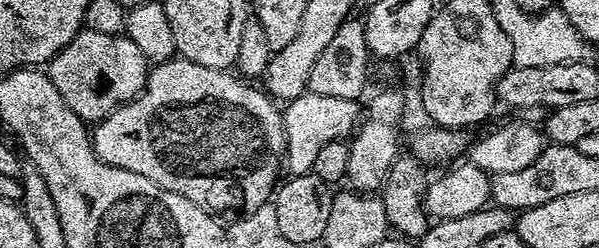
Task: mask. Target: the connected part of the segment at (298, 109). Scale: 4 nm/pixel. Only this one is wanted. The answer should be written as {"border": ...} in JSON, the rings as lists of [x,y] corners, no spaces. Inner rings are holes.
{"border":[[[310,90],[305,91],[296,99],[287,100],[282,111],[286,137],[284,167],[287,174],[289,176],[309,174],[314,165],[314,157],[318,157],[318,149],[322,149],[322,145],[330,145],[330,141],[339,139],[347,140],[361,122],[362,107],[359,107],[360,105],[355,99],[322,97]]]}

